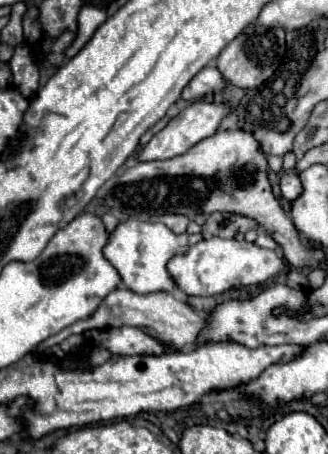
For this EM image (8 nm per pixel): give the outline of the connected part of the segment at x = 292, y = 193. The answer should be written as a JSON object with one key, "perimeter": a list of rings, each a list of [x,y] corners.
{"perimeter":[[[282,173],[280,175],[280,193],[288,201],[294,201],[302,193],[302,183],[296,173]]]}

